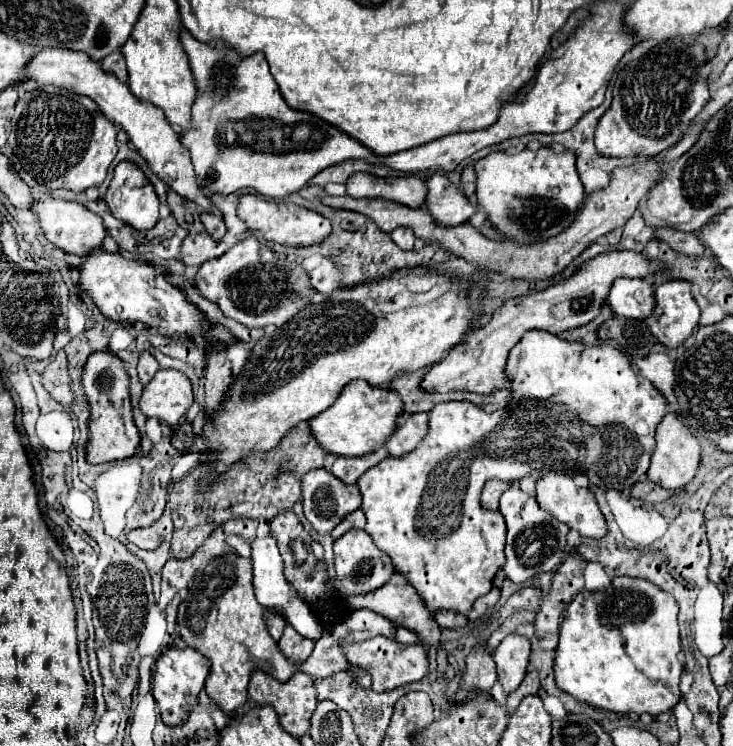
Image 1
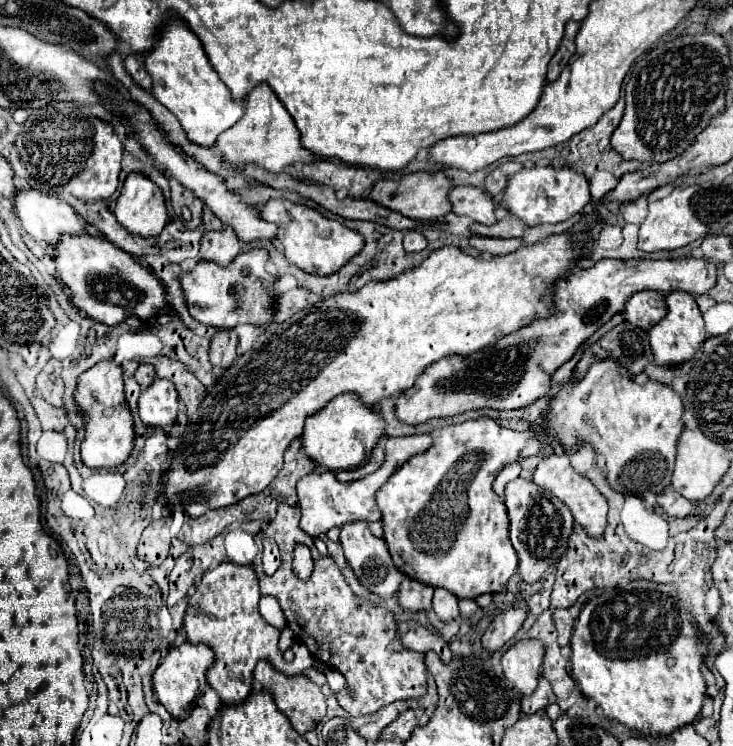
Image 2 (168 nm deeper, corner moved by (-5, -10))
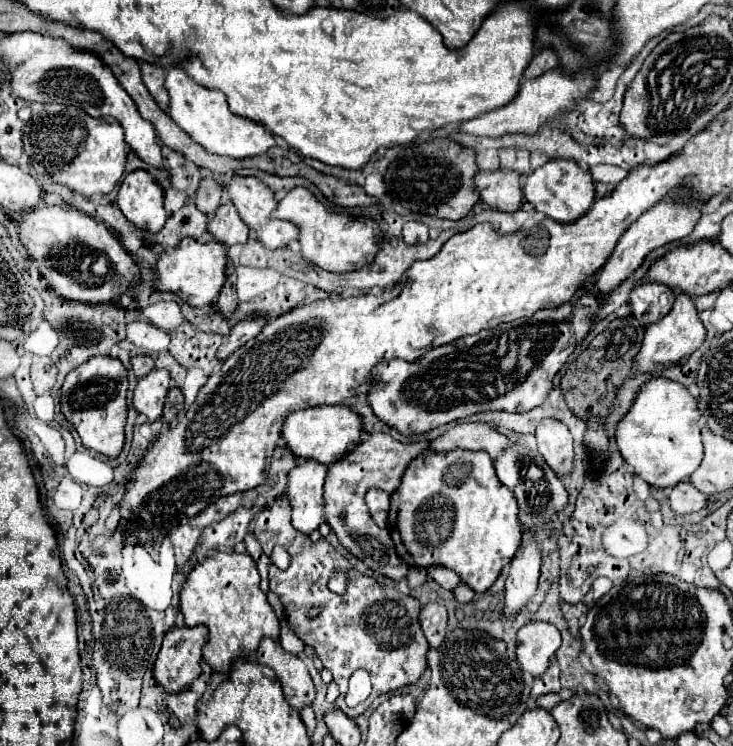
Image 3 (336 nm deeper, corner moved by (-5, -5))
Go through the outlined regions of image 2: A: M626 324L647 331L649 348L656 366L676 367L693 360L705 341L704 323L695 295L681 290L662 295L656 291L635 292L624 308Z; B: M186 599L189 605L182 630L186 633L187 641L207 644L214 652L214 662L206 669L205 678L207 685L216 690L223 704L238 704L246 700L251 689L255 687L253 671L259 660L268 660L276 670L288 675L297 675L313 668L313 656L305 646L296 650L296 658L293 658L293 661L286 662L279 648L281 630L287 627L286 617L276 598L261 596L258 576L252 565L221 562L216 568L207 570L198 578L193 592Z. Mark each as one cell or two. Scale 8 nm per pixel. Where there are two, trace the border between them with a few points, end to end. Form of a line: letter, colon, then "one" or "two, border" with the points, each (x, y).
A: two, border (665, 295), (666, 313), (647, 331)
B: two, border (261, 596), (257, 603), (257, 610), (269, 623), (280, 631)

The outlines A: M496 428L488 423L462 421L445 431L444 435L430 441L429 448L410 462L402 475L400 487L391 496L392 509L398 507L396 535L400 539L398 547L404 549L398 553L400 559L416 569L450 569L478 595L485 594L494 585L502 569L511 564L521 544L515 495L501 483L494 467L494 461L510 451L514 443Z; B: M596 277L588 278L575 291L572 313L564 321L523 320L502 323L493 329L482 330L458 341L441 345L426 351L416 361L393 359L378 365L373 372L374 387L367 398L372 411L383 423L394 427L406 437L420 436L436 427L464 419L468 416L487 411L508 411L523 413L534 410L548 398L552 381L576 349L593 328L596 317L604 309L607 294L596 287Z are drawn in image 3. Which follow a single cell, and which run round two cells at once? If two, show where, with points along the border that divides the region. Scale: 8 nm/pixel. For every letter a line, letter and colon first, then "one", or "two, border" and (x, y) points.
A: two, border (429, 447), (434, 451), (445, 451), (452, 447), (480, 449), (494, 460)
B: one

